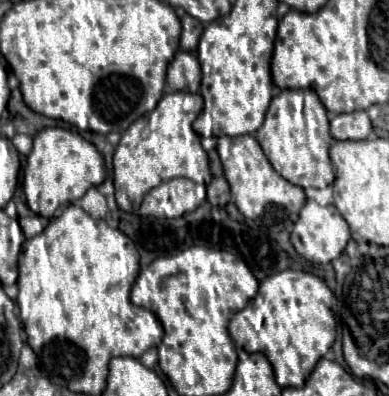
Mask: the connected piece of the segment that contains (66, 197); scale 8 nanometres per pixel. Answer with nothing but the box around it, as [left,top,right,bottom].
[23,126,103,218]

